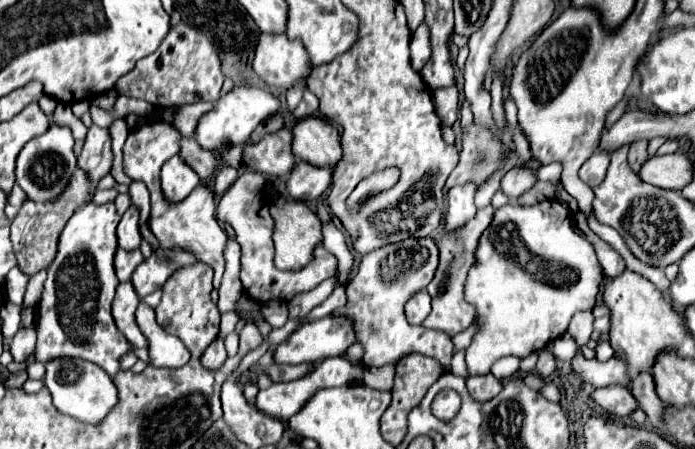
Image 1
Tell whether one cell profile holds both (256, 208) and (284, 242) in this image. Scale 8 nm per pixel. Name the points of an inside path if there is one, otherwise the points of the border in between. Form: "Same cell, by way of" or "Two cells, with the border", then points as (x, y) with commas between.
Two cells, with the border (269, 200), (269, 210), (272, 213), (272, 217), (276, 220), (276, 228), (272, 237), (275, 247), (274, 263), (281, 270), (289, 270)

